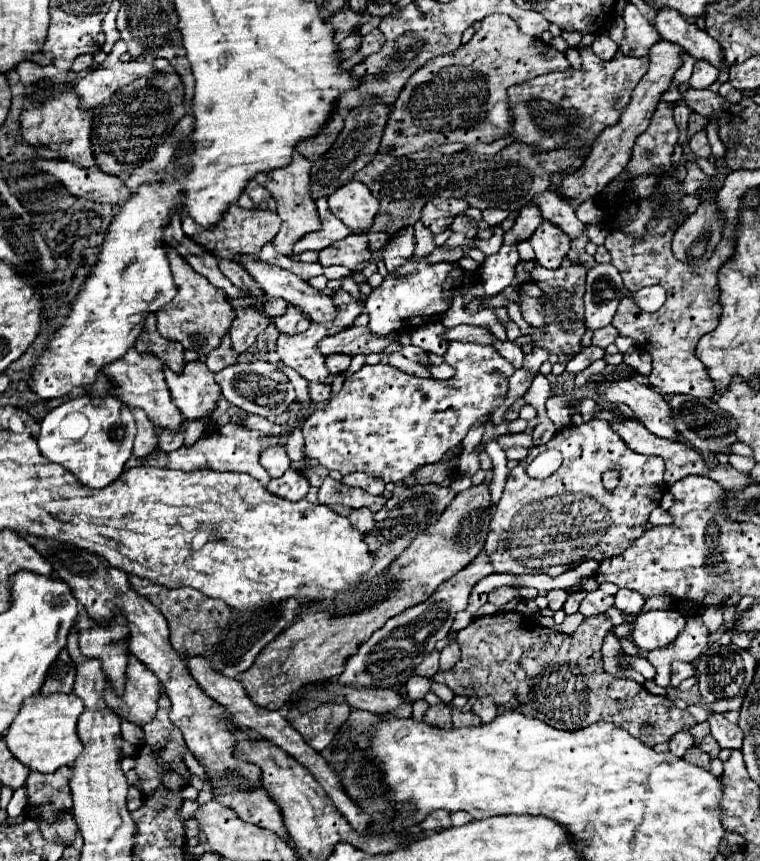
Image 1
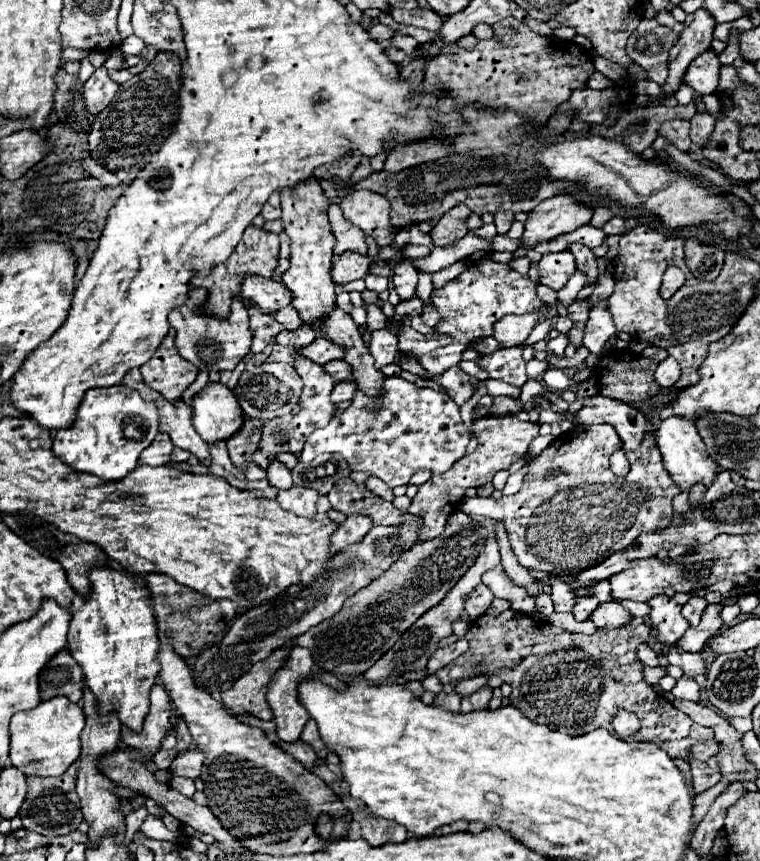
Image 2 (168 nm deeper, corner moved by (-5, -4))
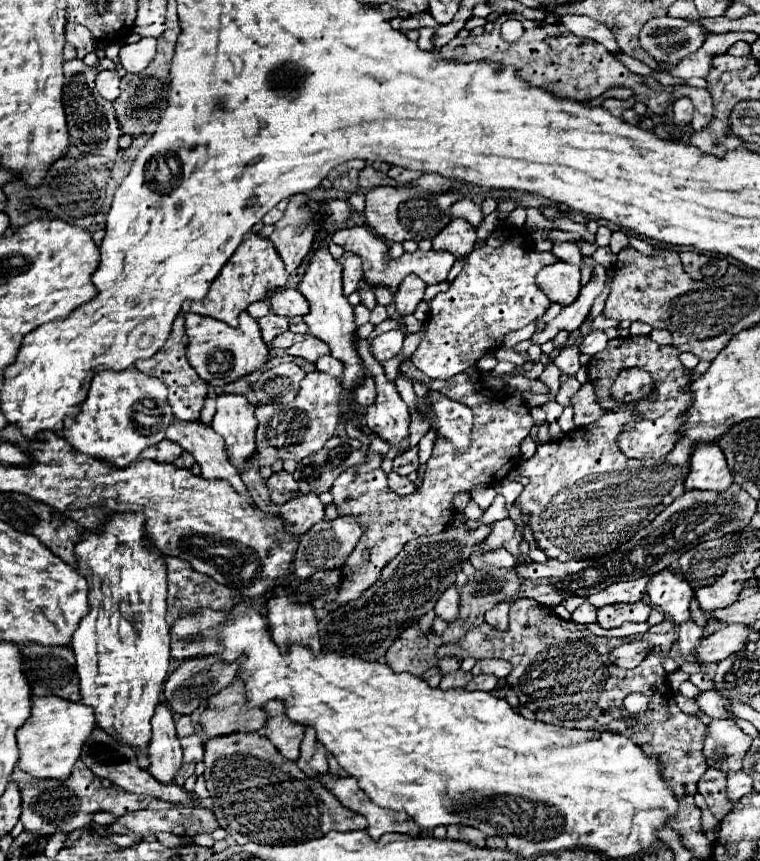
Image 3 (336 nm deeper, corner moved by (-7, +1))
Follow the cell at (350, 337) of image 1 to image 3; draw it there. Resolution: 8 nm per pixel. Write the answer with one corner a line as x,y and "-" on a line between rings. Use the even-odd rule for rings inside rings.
312,335
308,339
304,339
302,343
292,345
286,351
288,351
288,355
296,355
296,357
302,357
302,359
312,361
312,363
322,355
330,355
330,347
326,347
326,343
322,343
320,339
314,339

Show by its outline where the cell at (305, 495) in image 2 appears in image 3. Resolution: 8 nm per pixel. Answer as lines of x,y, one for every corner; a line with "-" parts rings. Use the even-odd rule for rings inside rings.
298,493
290,501
280,505
280,515
290,523
290,531
306,533
314,523
324,517
324,503
316,493

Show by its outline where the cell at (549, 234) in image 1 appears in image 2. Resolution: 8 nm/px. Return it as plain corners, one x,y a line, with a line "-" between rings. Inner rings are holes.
570,250
558,254
544,254
542,260
538,262
538,276
540,276
538,282
556,292
566,286
566,282
574,272
576,272
576,262

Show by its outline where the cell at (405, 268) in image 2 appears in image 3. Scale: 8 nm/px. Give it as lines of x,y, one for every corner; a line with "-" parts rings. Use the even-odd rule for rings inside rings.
414,273
406,275
394,295
394,303
396,303
398,313
400,315
414,313
416,305
424,299
424,289
426,289
426,283
422,283
422,279
418,279
418,275
414,275

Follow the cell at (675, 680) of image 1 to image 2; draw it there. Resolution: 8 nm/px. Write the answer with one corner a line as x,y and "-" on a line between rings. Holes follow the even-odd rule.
676,644
668,650
668,662
674,666
680,666
684,670
684,676
690,676
690,678
694,678
696,674
702,674
706,670
700,654
680,652
680,648
676,648

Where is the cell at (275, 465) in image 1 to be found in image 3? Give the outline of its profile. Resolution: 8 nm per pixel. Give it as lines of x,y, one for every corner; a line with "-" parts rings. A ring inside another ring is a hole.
278,471
278,473
272,473
272,477
266,481
268,489
288,489
288,491
296,491
298,489
298,483
296,479
288,473
288,471

